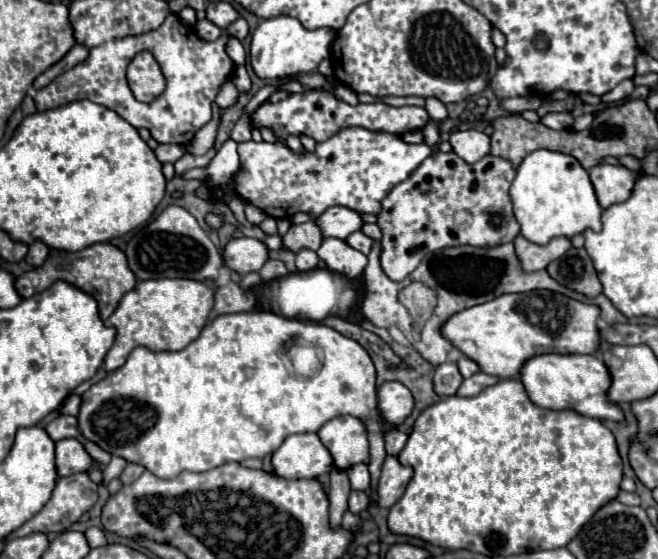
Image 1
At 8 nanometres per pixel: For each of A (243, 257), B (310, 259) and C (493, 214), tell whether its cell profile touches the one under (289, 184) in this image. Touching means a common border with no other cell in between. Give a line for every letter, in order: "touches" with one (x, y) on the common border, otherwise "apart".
A: apart
B: apart
C: touches (403, 180)

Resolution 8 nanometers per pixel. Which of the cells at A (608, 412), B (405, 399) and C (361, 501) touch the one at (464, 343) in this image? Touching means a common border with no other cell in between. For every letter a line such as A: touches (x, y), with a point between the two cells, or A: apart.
A: touches (552, 352)
B: apart
C: apart

